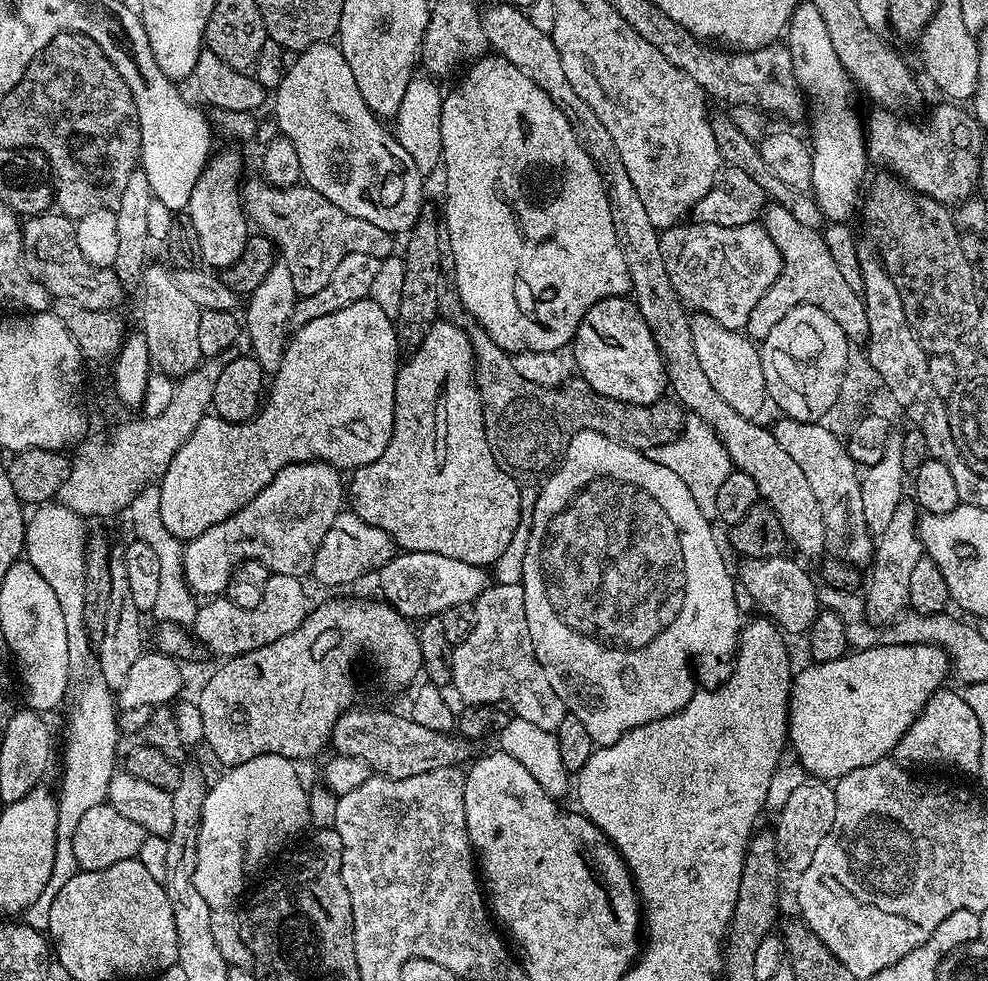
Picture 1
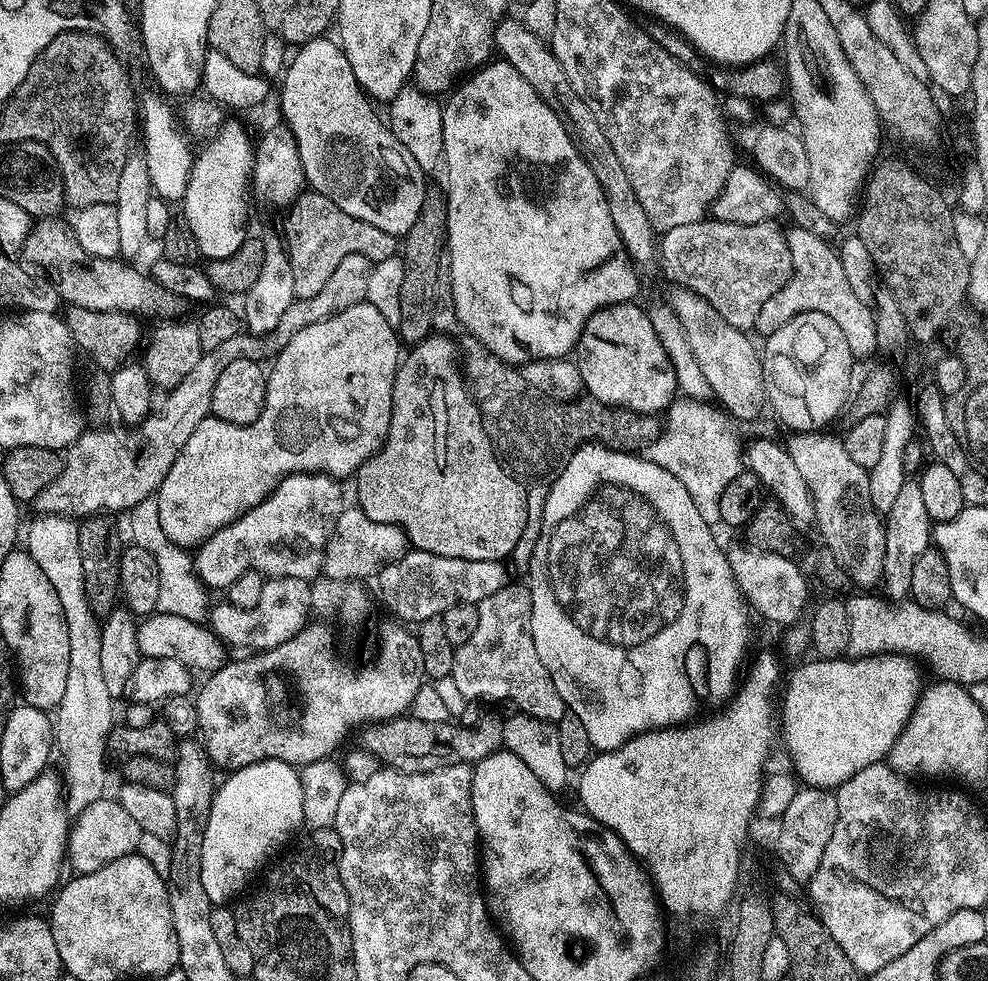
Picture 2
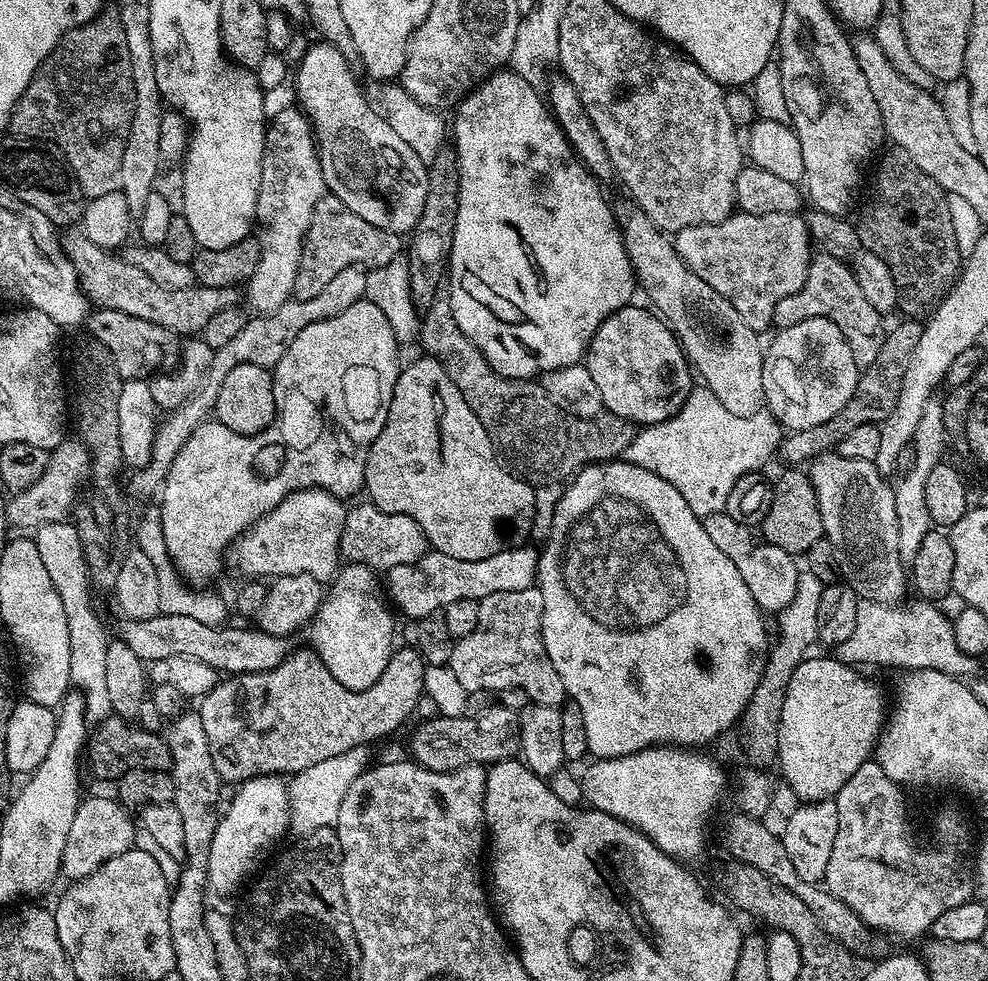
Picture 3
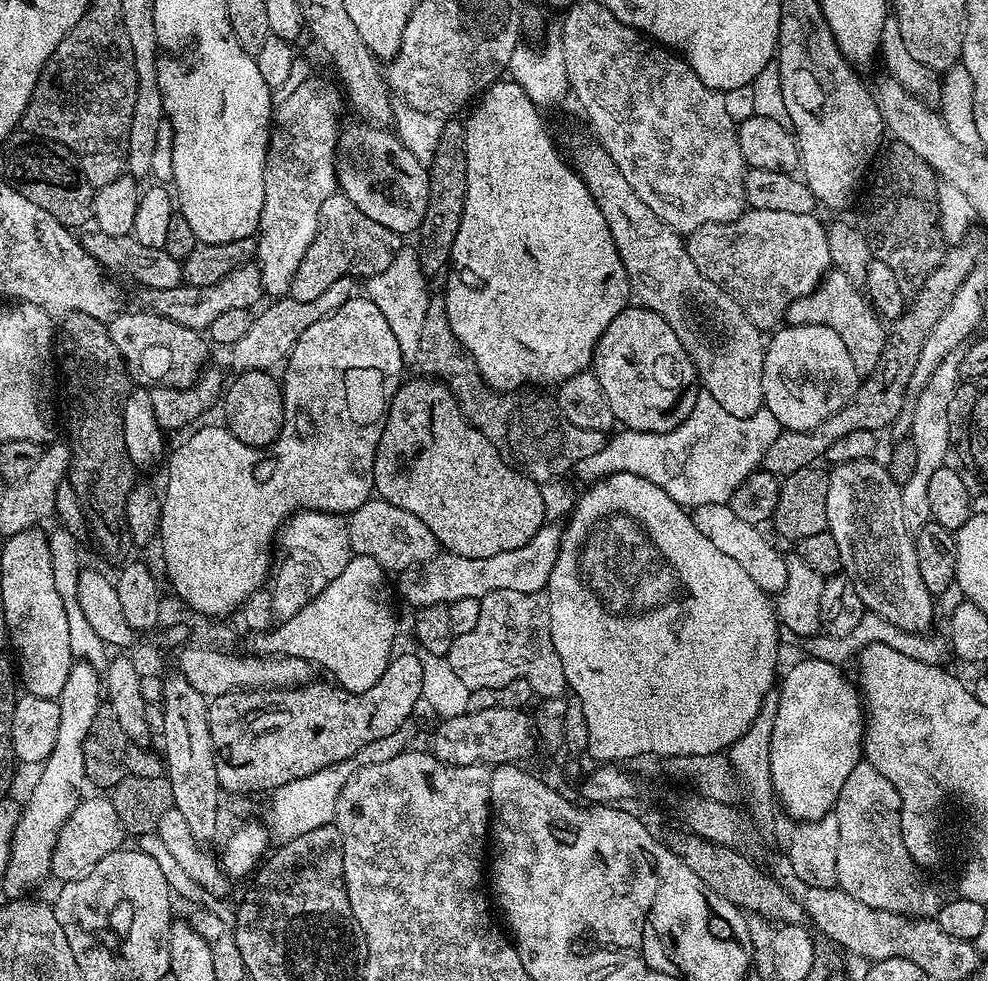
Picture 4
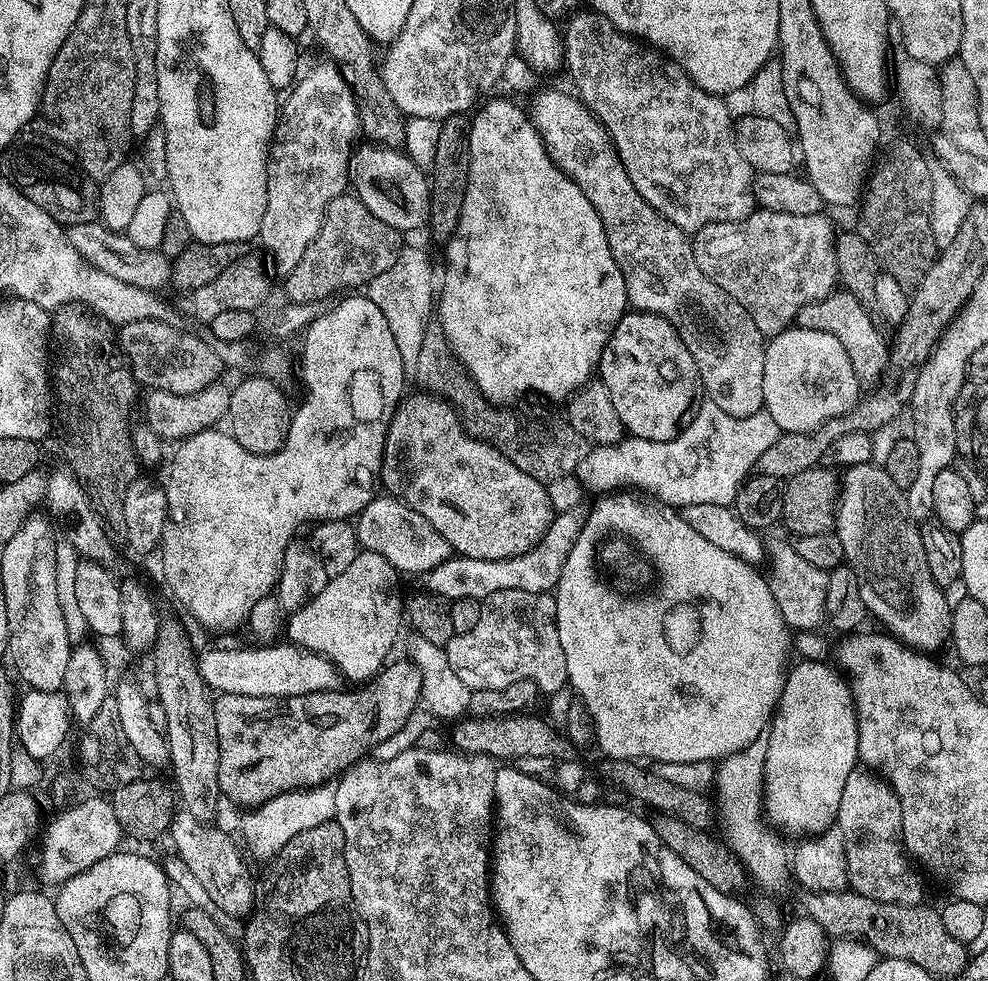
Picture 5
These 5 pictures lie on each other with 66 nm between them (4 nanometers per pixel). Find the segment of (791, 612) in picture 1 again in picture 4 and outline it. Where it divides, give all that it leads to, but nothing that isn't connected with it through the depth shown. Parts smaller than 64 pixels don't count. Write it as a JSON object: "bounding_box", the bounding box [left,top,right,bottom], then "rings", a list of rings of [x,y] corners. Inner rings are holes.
{"bounding_box":[690,503,786,594],"rings":[[[731,503],[698,506],[691,509],[690,515],[694,526],[698,526],[698,531],[705,538],[710,538],[710,542],[714,542],[714,546],[718,546],[718,550],[722,550],[722,554],[734,558],[734,562],[738,562],[738,566],[742,566],[742,570],[746,570],[746,574],[750,574],[750,578],[754,578],[754,582],[758,582],[758,586],[763,592],[779,594],[786,586],[785,555],[781,555],[779,550],[760,533],[763,531],[757,525],[742,522],[742,518],[738,518],[738,514],[734,514]]]}

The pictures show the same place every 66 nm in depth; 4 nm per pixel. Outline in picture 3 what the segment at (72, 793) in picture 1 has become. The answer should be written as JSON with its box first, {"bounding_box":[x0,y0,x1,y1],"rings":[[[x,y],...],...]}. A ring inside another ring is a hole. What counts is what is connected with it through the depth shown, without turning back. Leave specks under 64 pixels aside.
{"bounding_box":[34,520,113,722],"rings":[[[59,520],[44,524],[35,529],[34,539],[38,546],[38,554],[42,557],[42,566],[50,574],[50,582],[54,590],[58,590],[58,598],[62,598],[62,610],[66,610],[66,626],[70,630],[70,674],[72,684],[84,695],[84,712],[89,721],[99,722],[106,717],[113,715],[110,706],[110,694],[106,687],[106,646],[110,639],[110,633],[104,629],[95,610],[92,609],[92,598],[90,596],[90,581],[88,578],[88,567],[82,550],[82,538],[78,538],[78,527],[68,520]]]}

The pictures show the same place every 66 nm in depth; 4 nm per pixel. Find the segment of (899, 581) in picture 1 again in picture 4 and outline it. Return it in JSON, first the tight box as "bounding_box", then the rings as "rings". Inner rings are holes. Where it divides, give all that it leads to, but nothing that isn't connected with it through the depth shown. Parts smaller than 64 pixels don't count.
{"bounding_box":[900,354,962,530],"rings":[[[949,354],[946,359],[939,366],[936,367],[930,374],[930,378],[922,386],[922,390],[915,393],[914,403],[911,405],[912,416],[910,415],[910,439],[912,440],[915,449],[917,450],[917,468],[916,472],[911,475],[910,480],[906,481],[900,489],[902,494],[902,518],[906,522],[909,530],[918,530],[923,524],[931,521],[930,514],[930,493],[927,489],[930,487],[930,477],[934,474],[934,470],[945,467],[944,460],[950,456],[950,449],[952,448],[952,439],[950,438],[950,398],[954,398],[957,388],[962,383],[960,374],[960,362],[955,355]]]}

